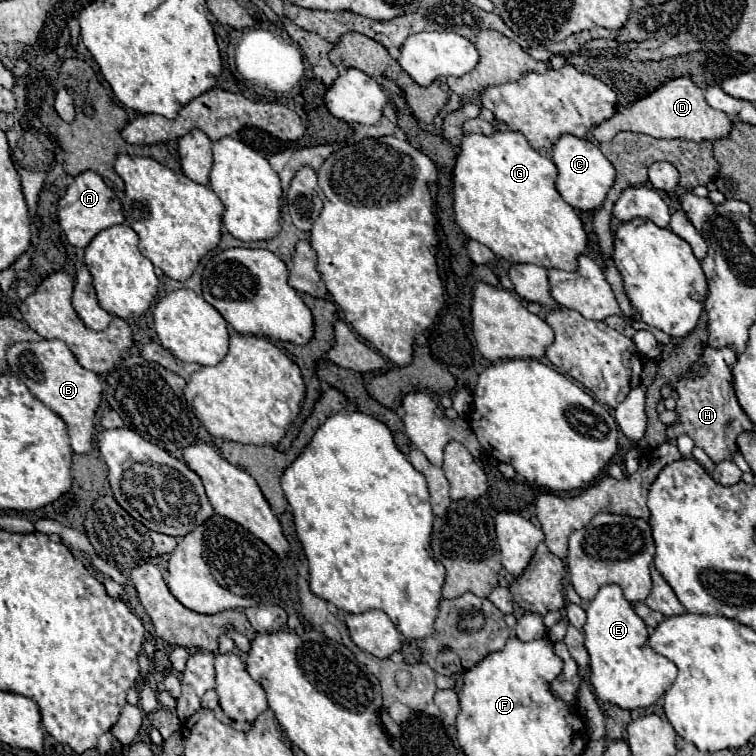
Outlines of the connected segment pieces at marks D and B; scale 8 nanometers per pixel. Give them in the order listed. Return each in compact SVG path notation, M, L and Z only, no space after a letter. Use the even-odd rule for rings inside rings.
M673 78L665 86L649 94L649 98L637 100L631 108L619 108L613 118L605 120L593 130L593 138L597 142L609 142L617 132L625 130L625 132L641 132L641 134L649 134L653 138L665 138L665 140L685 138L685 140L701 142L701 140L719 140L729 136L731 126L733 126L733 120L727 114L713 110L705 102L703 90L695 86L691 78Z
M61 340L17 342L9 348L7 362L11 372L21 378L29 386L29 390L33 390L37 398L41 398L41 402L45 402L53 412L61 414L61 418L67 422L73 452L89 454L95 434L95 414L103 394L99 376L91 370L85 370Z

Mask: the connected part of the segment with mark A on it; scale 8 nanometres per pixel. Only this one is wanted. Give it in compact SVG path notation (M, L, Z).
M83 172L75 176L73 184L67 188L65 196L59 200L59 224L69 240L77 248L85 248L101 230L115 224L123 224L123 208L113 190L103 182L97 172Z

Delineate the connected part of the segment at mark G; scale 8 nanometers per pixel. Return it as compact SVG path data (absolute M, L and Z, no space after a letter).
M497 132L493 136L483 136L483 134L469 134L463 138L463 144L461 144L461 154L457 156L457 164L455 164L455 172L453 172L453 198L455 198L455 220L459 224L459 228L471 238L471 240L477 240L481 244L485 244L487 248L491 248L497 256L513 262L513 264L537 264L537 266L543 266L543 268L559 268L559 270L577 270L577 258L585 252L585 246L587 246L587 232L583 228L583 222L579 218L579 212L569 206L561 194L557 192L555 188L555 178L557 178L557 166L553 164L553 160L545 158L543 154L539 154L537 150L533 150L529 146L529 142L525 140L525 136L521 132Z

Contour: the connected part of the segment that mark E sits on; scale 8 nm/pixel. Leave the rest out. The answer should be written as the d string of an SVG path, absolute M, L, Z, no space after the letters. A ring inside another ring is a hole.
M617 584L603 586L587 604L585 648L591 656L591 686L601 702L617 704L625 710L655 704L677 678L677 666L647 646L649 632L645 622L635 614L633 604L625 600Z

